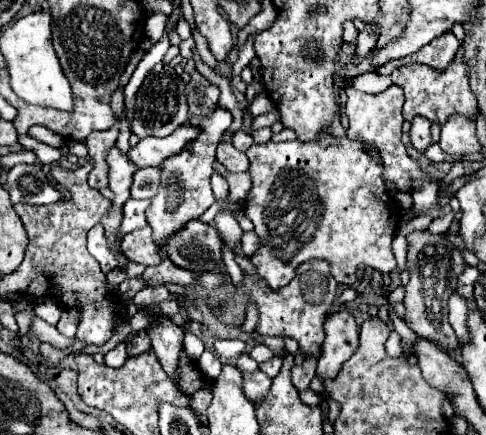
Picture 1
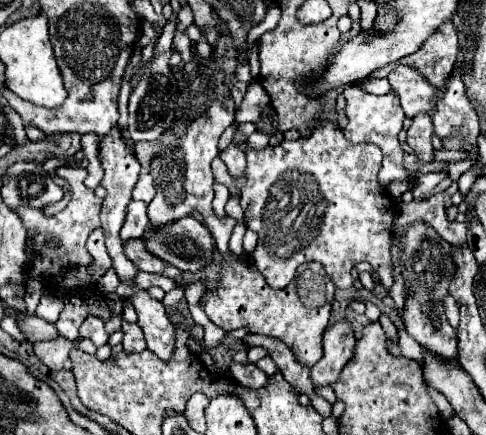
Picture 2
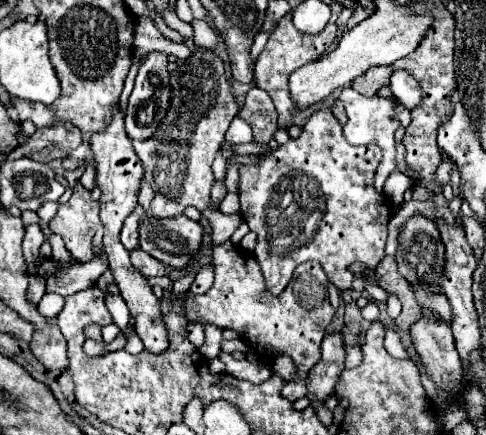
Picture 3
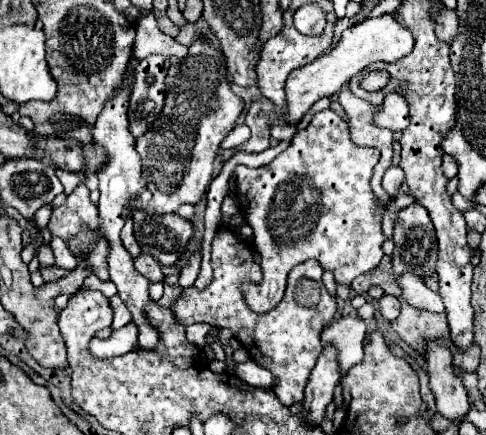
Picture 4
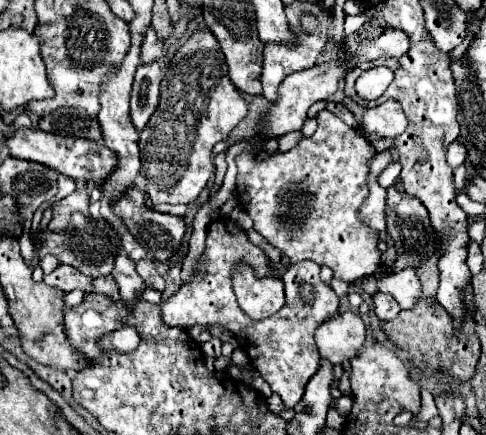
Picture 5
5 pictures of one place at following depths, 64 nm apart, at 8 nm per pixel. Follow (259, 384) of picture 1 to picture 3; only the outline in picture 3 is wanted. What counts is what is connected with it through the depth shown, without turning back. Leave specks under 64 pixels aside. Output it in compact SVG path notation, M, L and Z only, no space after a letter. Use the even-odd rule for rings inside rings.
M221 351L218 358L226 364L226 372L238 380L246 380L252 384L262 384L272 376L270 368L262 368L256 362L248 360L236 360L231 354Z

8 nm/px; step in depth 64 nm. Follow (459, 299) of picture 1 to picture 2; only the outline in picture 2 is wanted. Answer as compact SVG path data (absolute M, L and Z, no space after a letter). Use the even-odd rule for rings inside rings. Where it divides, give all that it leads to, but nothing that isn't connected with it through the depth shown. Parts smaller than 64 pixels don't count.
M446 296L446 298L444 298L444 308L446 308L446 318L448 318L450 326L456 328L458 320L460 320L460 310L458 310L456 300L452 300L452 296Z

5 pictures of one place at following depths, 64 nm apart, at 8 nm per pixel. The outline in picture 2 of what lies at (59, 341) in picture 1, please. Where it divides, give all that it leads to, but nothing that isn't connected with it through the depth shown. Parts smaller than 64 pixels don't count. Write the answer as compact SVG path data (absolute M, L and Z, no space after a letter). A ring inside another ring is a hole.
M18 314L18 326L20 326L20 330L26 334L26 338L30 342L56 340L56 338L60 338L60 334L56 332L56 326L54 324L48 324L46 320L42 320L38 316L24 318L22 314Z

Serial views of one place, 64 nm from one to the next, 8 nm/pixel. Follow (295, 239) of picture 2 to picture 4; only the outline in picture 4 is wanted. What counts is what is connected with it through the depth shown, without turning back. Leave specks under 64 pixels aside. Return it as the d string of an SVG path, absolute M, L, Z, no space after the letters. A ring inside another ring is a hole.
M322 110L322 112L316 112L312 122L304 128L304 130L298 130L296 136L292 138L290 146L268 166L262 166L252 170L252 168L246 168L246 166L236 166L236 176L238 176L238 192L236 192L236 198L240 200L240 210L242 214L246 216L246 222L252 226L254 230L254 248L258 250L258 254L262 256L262 270L264 270L264 312L268 312L272 306L276 306L282 298L284 298L284 290L286 290L286 278L288 278L288 272L296 266L296 264L302 264L306 262L308 258L314 258L322 264L324 270L330 270L336 278L336 284L342 284L342 286L350 286L352 280L364 272L370 272L378 266L378 262L382 260L384 252L382 252L382 244L384 244L384 234L382 234L382 216L386 212L386 208L378 202L378 198L374 196L372 188L370 188L370 178L372 178L372 170L376 166L380 158L380 152L376 148L360 148L356 146L352 140L350 140L350 132L348 132L348 124L338 116L334 114L332 110Z

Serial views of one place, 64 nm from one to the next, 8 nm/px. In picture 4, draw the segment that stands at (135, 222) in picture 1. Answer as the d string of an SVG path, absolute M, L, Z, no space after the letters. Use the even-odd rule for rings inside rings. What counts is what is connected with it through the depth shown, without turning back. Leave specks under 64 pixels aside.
M128 218L126 224L124 224L124 228L122 228L122 244L124 244L124 248L126 248L132 256L138 256L138 254L140 254L140 244L138 244L136 238L134 238L132 218Z

